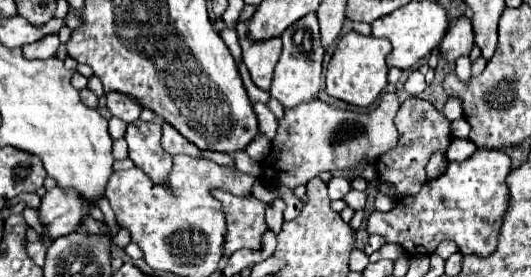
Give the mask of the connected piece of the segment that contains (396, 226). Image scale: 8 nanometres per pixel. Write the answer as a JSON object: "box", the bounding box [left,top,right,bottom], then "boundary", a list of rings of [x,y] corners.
{"box":[367,149,511,257],"boundary":[[[477,149],[461,163],[449,163],[447,171],[423,185],[415,197],[401,197],[395,209],[387,213],[373,211],[367,221],[369,235],[381,235],[385,243],[395,243],[409,255],[431,255],[437,245],[451,239],[463,255],[489,257],[497,249],[499,229],[509,205],[509,187],[505,183],[511,171],[511,159],[503,151]]]}

